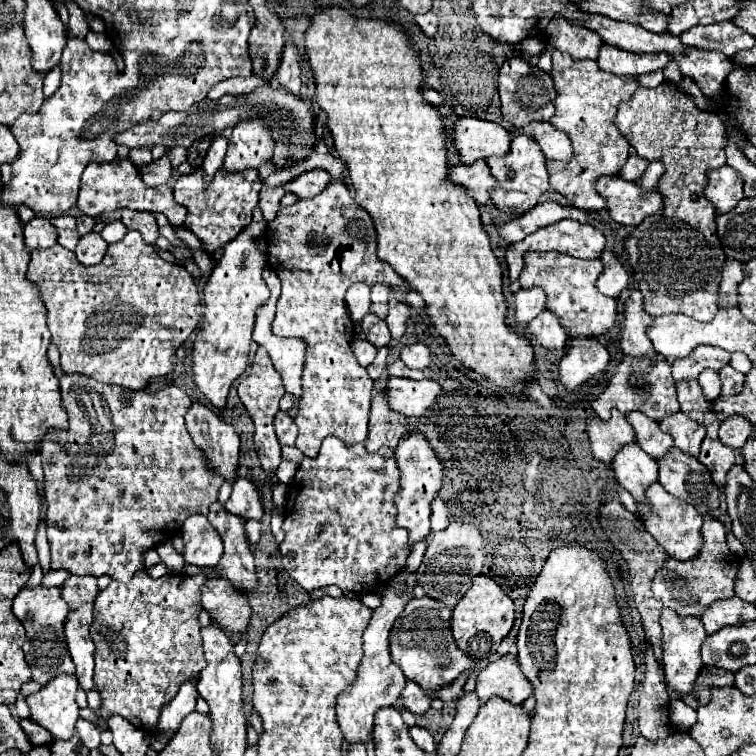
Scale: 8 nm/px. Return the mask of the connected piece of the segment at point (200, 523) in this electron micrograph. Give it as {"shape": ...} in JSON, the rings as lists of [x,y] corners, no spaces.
{"shape":[[[193,514],[185,520],[181,526],[185,552],[183,558],[189,564],[197,566],[217,566],[221,560],[221,536],[217,536],[217,530],[209,524],[207,516]]]}

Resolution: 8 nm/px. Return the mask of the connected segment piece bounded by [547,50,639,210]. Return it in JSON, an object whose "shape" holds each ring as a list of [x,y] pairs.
{"shape":[[[553,50],[553,70],[557,98],[555,116],[549,120],[555,128],[569,134],[573,142],[573,160],[547,162],[551,188],[561,192],[573,206],[583,210],[605,210],[605,198],[595,190],[601,176],[619,174],[629,158],[629,142],[615,126],[615,112],[621,100],[629,100],[639,82],[629,76],[613,76],[597,66],[595,60],[573,60],[569,54]]]}

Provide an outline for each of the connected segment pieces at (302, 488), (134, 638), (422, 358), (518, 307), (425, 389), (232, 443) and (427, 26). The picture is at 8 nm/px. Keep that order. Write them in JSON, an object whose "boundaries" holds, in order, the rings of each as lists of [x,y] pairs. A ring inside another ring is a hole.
{"boundaries":[[[[327,436],[321,444],[321,450],[317,454],[317,458],[303,458],[293,480],[287,484],[287,514],[285,514],[285,522],[283,522],[283,530],[285,530],[285,540],[281,542],[279,550],[283,556],[283,568],[289,572],[289,576],[293,580],[297,580],[305,590],[317,590],[317,588],[325,588],[325,586],[339,586],[341,590],[349,590],[349,592],[357,592],[359,596],[363,592],[375,592],[375,590],[383,590],[385,586],[389,586],[393,582],[393,578],[405,568],[405,562],[409,558],[409,532],[405,532],[405,528],[397,526],[395,516],[397,516],[397,508],[393,504],[395,494],[401,490],[399,486],[401,476],[399,476],[399,468],[397,468],[397,458],[395,452],[391,448],[381,448],[379,452],[371,454],[367,452],[365,444],[345,444],[335,436]]],[[[147,570],[135,572],[129,584],[111,580],[111,584],[97,594],[93,608],[91,638],[95,642],[95,684],[101,694],[103,712],[97,714],[99,728],[101,720],[113,714],[127,718],[135,728],[149,732],[159,718],[159,710],[179,692],[181,684],[199,674],[205,668],[203,644],[199,634],[199,610],[201,610],[201,584],[205,576],[185,576],[185,574],[165,574],[161,578],[151,578]]],[[[413,344],[413,346],[403,346],[399,352],[399,358],[409,366],[409,368],[417,368],[417,370],[427,370],[433,362],[433,352],[429,350],[429,346],[425,344]]],[[[539,288],[519,290],[515,292],[515,314],[513,320],[517,324],[527,324],[541,312],[545,312],[545,292]]],[[[389,378],[387,382],[389,406],[405,416],[421,418],[425,416],[435,400],[443,394],[441,386],[435,380],[409,380],[409,378]]],[[[201,402],[191,404],[189,412],[185,414],[185,424],[193,442],[205,452],[211,466],[227,480],[233,480],[241,442],[235,428],[223,422],[223,418],[217,416],[213,408]]],[[[433,10],[431,12],[425,12],[425,14],[417,14],[415,16],[415,22],[421,26],[421,30],[427,36],[435,36],[435,32],[437,32],[437,14]]]]}

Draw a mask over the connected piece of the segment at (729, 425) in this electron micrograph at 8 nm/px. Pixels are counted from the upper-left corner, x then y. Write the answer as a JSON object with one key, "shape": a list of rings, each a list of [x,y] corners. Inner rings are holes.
{"shape":[[[733,414],[733,416],[725,418],[719,428],[721,442],[731,448],[737,448],[737,450],[745,446],[745,440],[749,440],[751,434],[753,434],[753,424],[741,414]]]}

